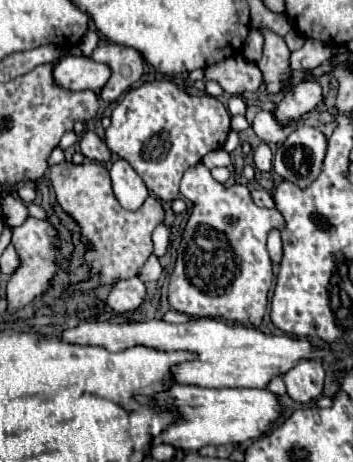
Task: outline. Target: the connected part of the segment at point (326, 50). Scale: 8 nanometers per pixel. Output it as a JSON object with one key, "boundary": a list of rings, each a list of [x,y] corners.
{"boundary":[[[307,40],[301,50],[291,54],[291,68],[295,72],[303,72],[309,68],[317,68],[325,60],[329,60],[333,48],[329,44],[321,44],[321,40]]]}

